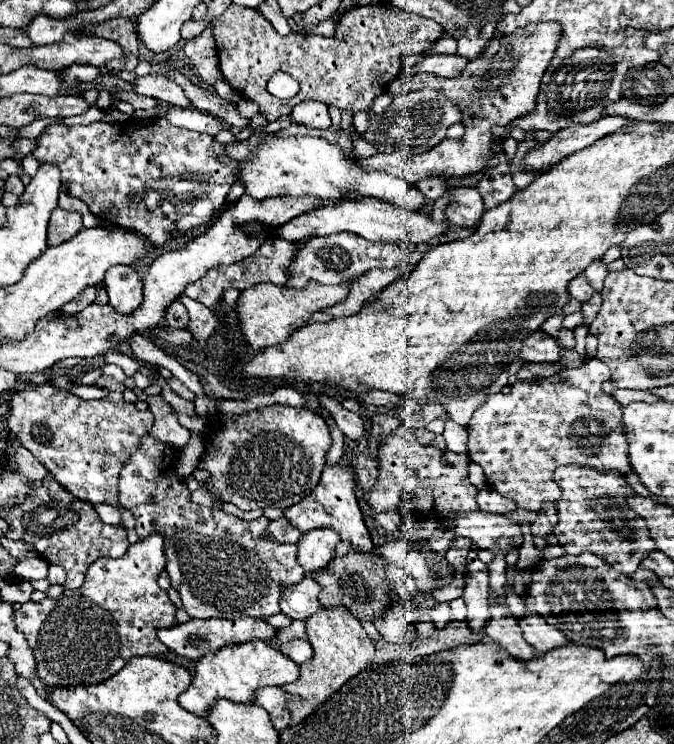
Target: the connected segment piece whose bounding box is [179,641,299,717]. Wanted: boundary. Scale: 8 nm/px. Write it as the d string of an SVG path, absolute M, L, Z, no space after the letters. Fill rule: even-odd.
M251 641L251 643L241 643L241 645L229 645L215 655L207 655L197 661L195 667L195 677L185 693L179 695L179 703L193 715L207 717L209 709L219 699L227 699L233 703L251 703L255 699L255 691L263 687L281 687L287 683L297 681L299 677L299 667L289 661L281 651L273 649L265 641Z

